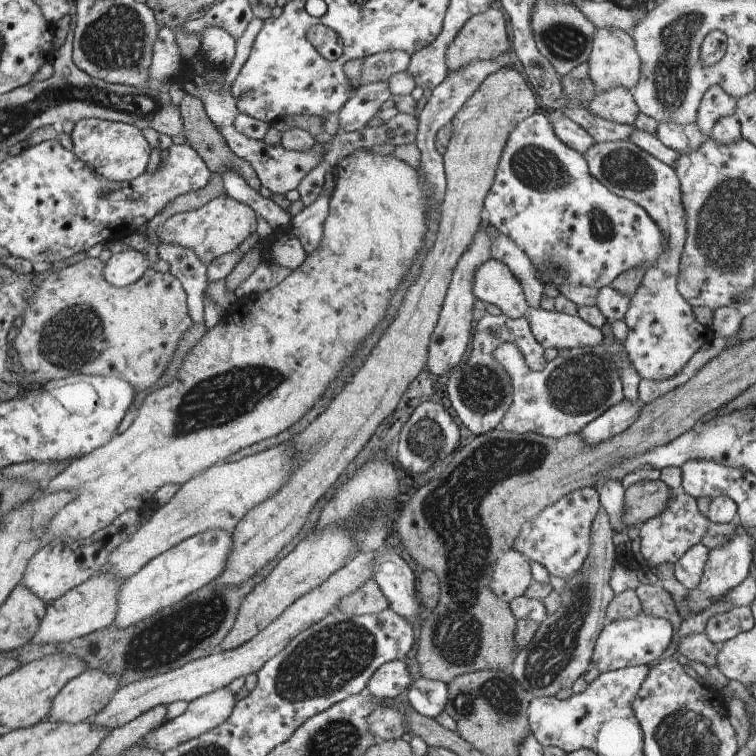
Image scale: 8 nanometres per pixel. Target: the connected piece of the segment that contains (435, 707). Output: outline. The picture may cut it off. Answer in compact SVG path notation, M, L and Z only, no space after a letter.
M422 676L408 687L406 700L420 714L435 719L445 710L448 696L447 683Z

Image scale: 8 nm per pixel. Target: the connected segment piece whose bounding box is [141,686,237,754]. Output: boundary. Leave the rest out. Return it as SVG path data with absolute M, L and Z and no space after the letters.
M227 686L213 690L200 698L190 701L189 707L184 714L171 720L165 720L162 726L159 726L150 732L150 734L144 736L141 740L142 745L158 749L164 754L167 750L187 740L196 738L208 732L208 730L216 728L219 724L222 724L233 713L236 703L236 695Z

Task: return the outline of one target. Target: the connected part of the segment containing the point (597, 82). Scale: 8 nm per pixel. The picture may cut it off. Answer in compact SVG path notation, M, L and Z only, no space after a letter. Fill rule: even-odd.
M597 24L588 64L589 78L594 83L596 93L606 92L616 87L632 92L641 78L641 58L633 38L626 31L602 29Z

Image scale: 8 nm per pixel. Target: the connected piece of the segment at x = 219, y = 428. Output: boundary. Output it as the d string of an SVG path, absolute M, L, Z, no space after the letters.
M369 148L358 149L345 159L342 159L334 168L335 188L330 195L329 213L323 226L323 235L317 249L314 249L305 261L294 269L280 284L259 294L252 294L247 297L233 298L231 306L220 319L220 322L205 332L205 334L195 342L187 355L183 358L183 363L179 369L179 375L173 381L164 384L161 388L150 392L141 402L137 410L136 420L128 427L128 430L116 434L116 436L100 448L93 450L90 454L85 454L79 459L74 459L65 465L65 469L43 485L47 491L74 491L77 495L72 502L61 508L56 516L49 522L49 529L45 532L44 542L48 544L54 537L83 539L92 537L98 530L106 528L111 522L117 520L126 511L150 507L153 496L158 489L164 485L183 485L193 476L199 475L211 466L224 463L230 454L236 454L246 446L252 446L254 442L260 442L264 438L276 436L290 426L294 426L300 418L306 416L306 412L320 400L328 384L338 376L338 372L347 366L348 360L356 356L356 350L360 348L360 342L374 330L374 326L384 320L386 308L390 304L392 294L396 290L404 276L408 274L414 258L420 254L424 246L424 236L426 236L426 212L428 212L428 202L426 202L426 192L420 184L418 172L415 168L410 168L405 161L395 158L392 155L376 155Z

